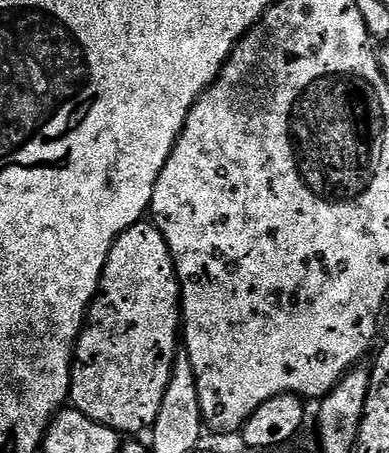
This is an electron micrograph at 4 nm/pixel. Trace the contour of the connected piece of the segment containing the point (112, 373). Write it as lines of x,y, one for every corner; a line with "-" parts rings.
142,219
135,222
127,231
123,231
115,239
115,243
109,252
109,258
105,264
105,270
101,276
101,282
97,293
89,304
89,313
85,316
85,325
81,328
81,336
77,339
77,349
73,352
73,378
69,384
69,401
72,408
77,409
83,415
103,423
107,427
116,429
121,435
137,435
140,429
152,430
159,415
164,391
167,389
168,379
172,373
173,360
179,348
179,330
182,328
181,320
181,282
177,279
177,269
173,266
173,256
167,247
167,239
158,231
156,225

